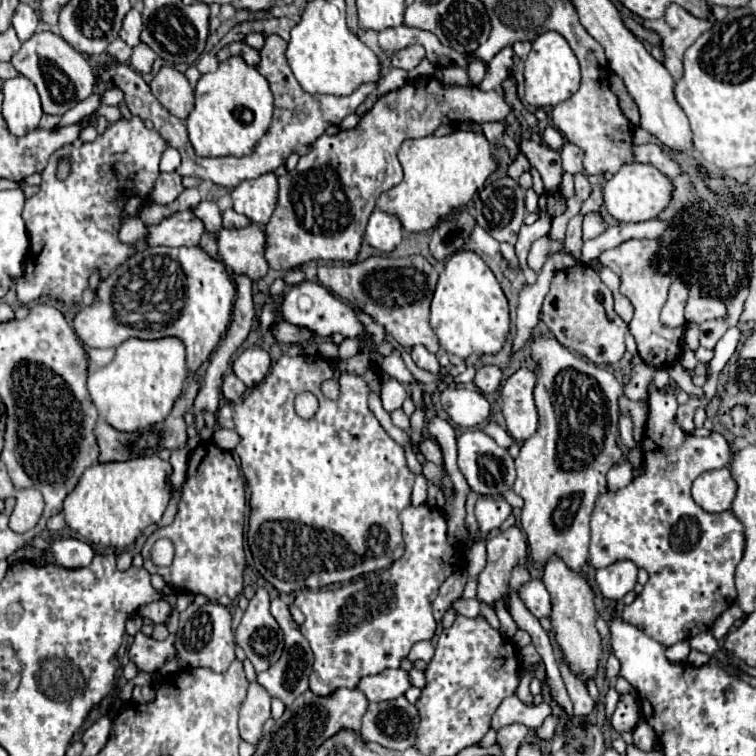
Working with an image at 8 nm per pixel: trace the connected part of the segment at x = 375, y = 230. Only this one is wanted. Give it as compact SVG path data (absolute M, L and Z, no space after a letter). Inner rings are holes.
M375 210L367 224L365 242L377 248L379 252L393 252L401 242L401 234L403 234L401 222L395 216Z

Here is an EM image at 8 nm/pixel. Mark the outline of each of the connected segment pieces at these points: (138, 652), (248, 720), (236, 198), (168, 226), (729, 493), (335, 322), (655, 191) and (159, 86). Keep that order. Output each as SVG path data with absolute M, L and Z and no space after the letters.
M137 632L129 648L129 660L133 660L139 670L151 674L175 658L174 640L174 633L169 633L167 640L159 642L143 632Z
M257 682L249 684L247 698L239 712L239 732L245 742L257 744L265 722L271 716L271 696Z
M273 172L257 180L241 182L231 190L233 210L255 224L267 224L277 206L277 176Z
M177 212L157 226L147 226L149 246L199 246L205 234L203 222L191 212Z
M727 468L705 472L693 482L693 500L711 514L731 510L735 492L737 484Z
M305 280L305 282L293 286L281 302L281 316L289 324L305 328L305 330L309 330L309 332L313 332L315 336L321 336L321 338L327 338L335 332L343 334L345 338L371 338L367 328L363 326L363 322L357 318L355 308L349 306L347 302L339 300L335 294L331 294L325 286L321 286L317 282Z
M629 162L619 168L619 172L613 174L613 178L603 188L603 204L607 212L617 222L645 222L655 218L671 200L673 196L673 184L667 176L663 176L657 168L649 164L637 164Z
M163 66L149 86L165 110L181 120L187 118L193 106L193 88L179 70Z

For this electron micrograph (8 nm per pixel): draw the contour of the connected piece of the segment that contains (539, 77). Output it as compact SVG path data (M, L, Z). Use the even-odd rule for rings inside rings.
M545 32L533 42L533 50L525 60L525 100L535 108L553 108L579 90L579 62L569 42L559 32Z

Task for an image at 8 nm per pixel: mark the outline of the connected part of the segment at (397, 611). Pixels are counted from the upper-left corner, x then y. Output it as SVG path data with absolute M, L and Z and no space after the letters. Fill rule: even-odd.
M409 504L399 514L403 522L403 540L405 552L399 560L395 560L389 568L367 574L355 582L339 586L335 590L301 590L295 596L295 606L305 614L305 622L299 626L301 634L307 638L313 650L313 672L309 676L309 690L317 696L331 696L337 688L355 688L363 676L379 674L385 668L399 668L401 660L407 658L411 646L421 640L431 640L435 634L435 620L431 612L431 604L437 598L439 586L459 568L465 568L463 548L459 544L449 542L447 538L447 520L445 514L437 506Z

